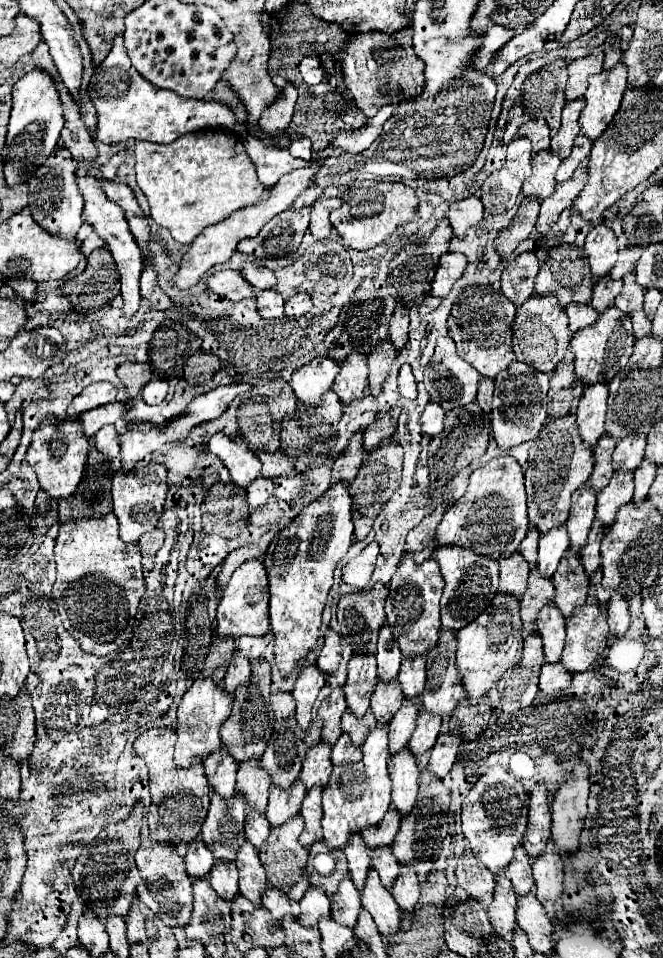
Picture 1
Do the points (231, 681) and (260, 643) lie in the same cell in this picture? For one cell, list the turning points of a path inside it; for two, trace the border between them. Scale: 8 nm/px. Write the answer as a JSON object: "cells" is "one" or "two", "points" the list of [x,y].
{"cells":"two","points":[[237,650],[240,653],[246,655],[248,659],[251,659],[251,662]]}

